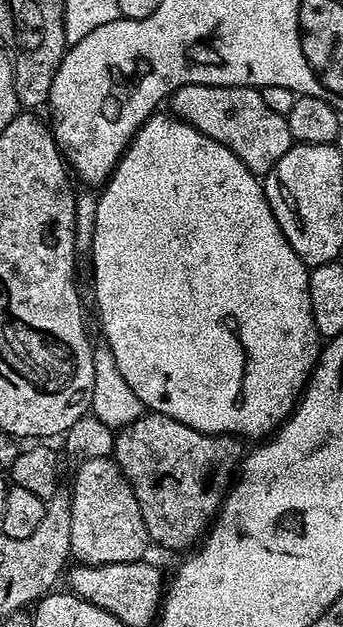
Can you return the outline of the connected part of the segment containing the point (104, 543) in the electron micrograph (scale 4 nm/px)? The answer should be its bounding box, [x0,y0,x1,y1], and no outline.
[69,457,149,566]

